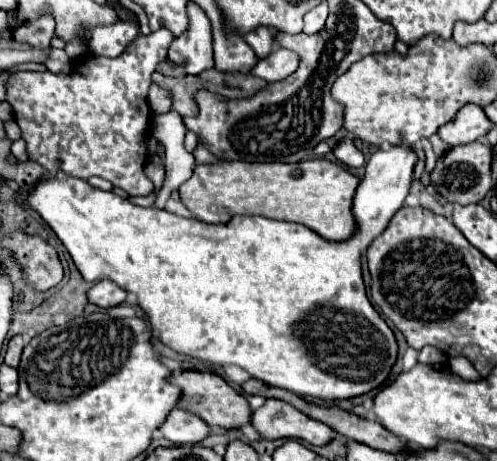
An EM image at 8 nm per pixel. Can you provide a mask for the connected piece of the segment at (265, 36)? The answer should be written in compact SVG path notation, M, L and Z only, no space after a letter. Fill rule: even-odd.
M260 27L258 31L250 31L250 35L246 35L244 39L256 53L258 59L266 57L270 51L272 51L272 45L274 45L274 35L268 27Z

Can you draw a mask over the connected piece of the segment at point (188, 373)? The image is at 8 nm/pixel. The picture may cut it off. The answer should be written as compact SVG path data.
M174 369L168 377L168 383L180 387L182 395L178 399L178 409L190 411L198 415L206 425L218 425L224 429L238 427L242 423L250 421L250 407L244 395L236 393L220 375L206 373L206 371L192 371L192 369Z

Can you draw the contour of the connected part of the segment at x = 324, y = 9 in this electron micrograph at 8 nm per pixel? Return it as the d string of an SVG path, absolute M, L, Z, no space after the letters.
M320 3L312 11L308 11L304 17L304 33L318 33L324 27L326 17L328 17L328 5L326 3Z

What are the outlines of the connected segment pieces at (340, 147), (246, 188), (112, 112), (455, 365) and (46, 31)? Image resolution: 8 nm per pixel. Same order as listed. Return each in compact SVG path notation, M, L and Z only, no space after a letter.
M352 139L340 141L332 151L334 151L336 159L346 167L362 167L364 165L364 153L352 143Z
M216 159L214 163L196 163L192 177L178 187L178 193L188 211L206 223L222 223L236 213L260 215L302 223L330 241L344 241L354 233L352 197L358 183L360 179L340 163L326 159L310 159L296 165Z
M158 29L150 35L138 35L128 49L120 57L94 57L86 59L86 63L78 63L72 73L54 75L50 71L18 71L10 75L6 83L6 101L14 109L14 119L22 129L22 139L28 145L28 153L32 161L38 161L46 167L48 173L56 173L62 169L66 175L78 179L102 177L110 181L114 187L124 189L128 195L148 195L154 185L144 175L146 163L146 133L150 123L150 107L146 101L150 75L154 73L158 61L166 59L168 47L174 41L172 31Z
M454 357L454 359L448 359L448 365L450 365L452 373L456 373L458 377L462 377L462 379L466 379L466 381L480 381L478 371L470 365L468 359L464 359L464 357Z
M50 15L38 19L38 23L26 23L26 27L18 27L12 31L12 39L18 43L26 43L34 49L46 49L54 37L54 21Z

